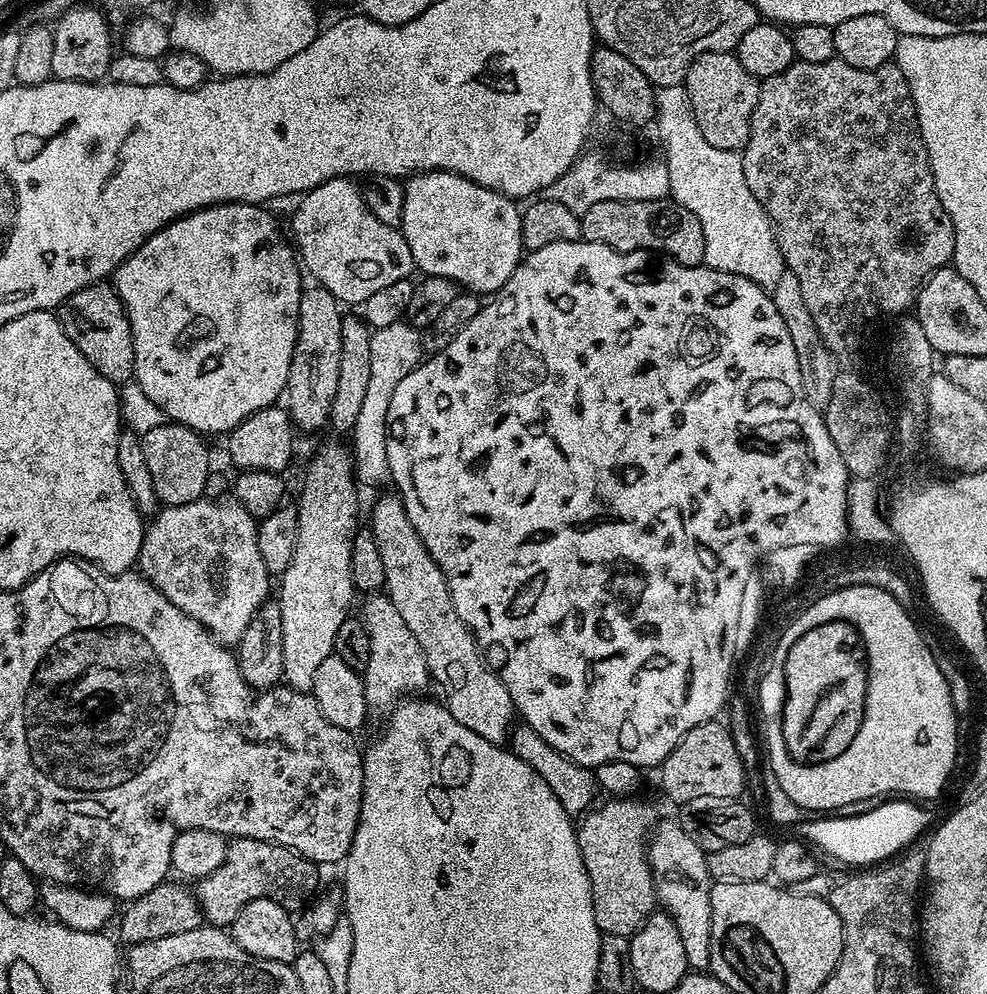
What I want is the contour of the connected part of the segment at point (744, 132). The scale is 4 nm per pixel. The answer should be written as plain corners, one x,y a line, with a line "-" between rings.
703,52
684,76
684,89
690,94
690,106
694,106
694,118
702,138
718,150
740,152
750,138
750,122
754,106
758,106
761,81
750,75
746,66
738,62
732,52

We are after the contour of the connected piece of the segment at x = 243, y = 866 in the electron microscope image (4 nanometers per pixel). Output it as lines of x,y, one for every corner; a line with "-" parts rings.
236,838
228,845
222,867
199,880
194,891
196,901
204,911
205,921
217,928
227,929
234,918
242,914
245,906
255,900
273,900
281,904
289,914
307,909
317,895
316,887
320,884
320,876
316,872
319,872
317,865
312,861
280,844
254,838

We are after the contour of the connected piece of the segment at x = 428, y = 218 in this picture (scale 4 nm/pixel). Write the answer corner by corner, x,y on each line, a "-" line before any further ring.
417,172
403,181
404,201
399,229
410,246
412,263
424,276
450,278
472,294
495,294
519,266
525,251
520,225
521,209
493,188
478,186
453,172

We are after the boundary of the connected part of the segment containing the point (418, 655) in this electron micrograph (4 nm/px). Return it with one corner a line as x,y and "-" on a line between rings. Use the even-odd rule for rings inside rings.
372,594
364,604
362,619
370,638
370,658
365,666
362,679
364,693
369,709
373,713
391,713
397,704
413,694
420,694
430,684
428,667
422,646
418,646
418,638
410,634
410,626
406,626
406,618
398,614
394,602
390,602
387,594

